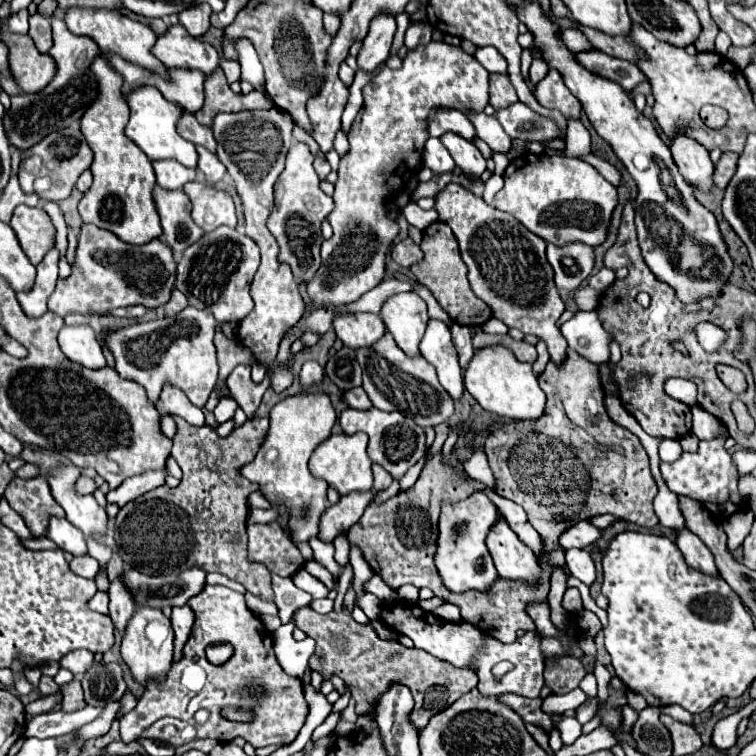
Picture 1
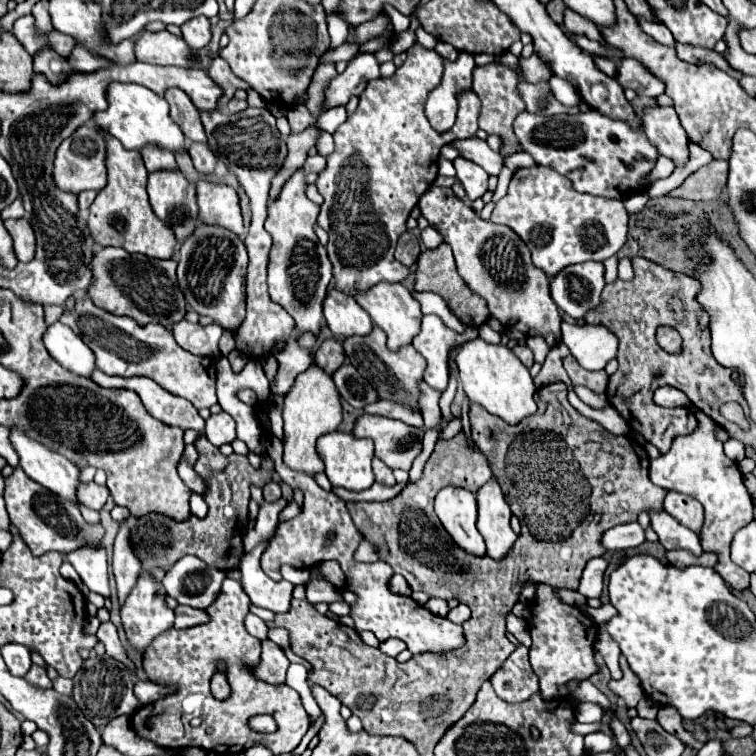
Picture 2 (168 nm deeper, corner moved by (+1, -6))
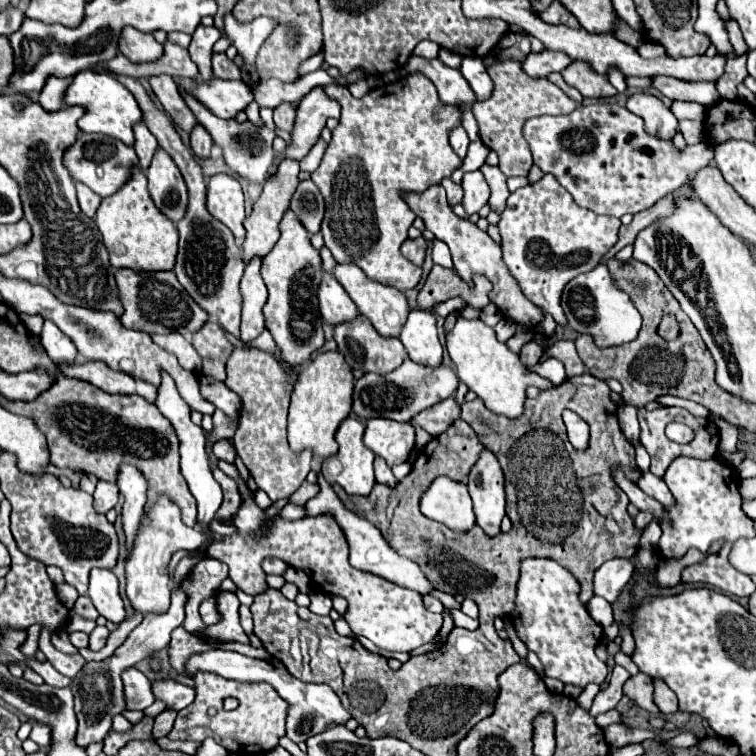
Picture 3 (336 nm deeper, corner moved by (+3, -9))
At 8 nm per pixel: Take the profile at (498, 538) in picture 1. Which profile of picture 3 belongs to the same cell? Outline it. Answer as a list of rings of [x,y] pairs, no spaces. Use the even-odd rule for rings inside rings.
[[[488,448],[480,452],[480,458],[470,470],[468,490],[474,500],[476,522],[488,536],[496,536],[500,532],[500,522],[506,516],[506,492],[498,458]]]

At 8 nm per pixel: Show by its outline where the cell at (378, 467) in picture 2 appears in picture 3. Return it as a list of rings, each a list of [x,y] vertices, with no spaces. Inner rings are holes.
[[[376,456],[376,460],[374,460],[374,470],[376,470],[376,482],[380,482],[380,484],[386,484],[386,486],[396,486],[396,478],[394,478],[394,474],[392,474],[392,470],[390,470],[390,466],[384,462],[384,458],[380,458],[380,456]]]

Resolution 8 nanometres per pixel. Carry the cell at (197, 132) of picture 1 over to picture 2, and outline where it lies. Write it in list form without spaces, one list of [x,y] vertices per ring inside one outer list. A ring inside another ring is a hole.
[[[172,89],[172,91],[166,91],[166,101],[170,105],[170,115],[172,119],[176,121],[176,125],[184,131],[184,135],[190,139],[190,141],[196,141],[196,143],[206,143],[206,133],[204,133],[204,127],[200,123],[200,113],[196,111],[194,103],[190,101],[190,97],[184,93],[184,91],[178,91],[178,89]]]

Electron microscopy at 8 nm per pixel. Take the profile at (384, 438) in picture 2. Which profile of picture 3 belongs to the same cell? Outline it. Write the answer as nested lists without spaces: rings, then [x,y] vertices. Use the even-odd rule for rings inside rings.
[[[370,418],[366,422],[364,444],[382,456],[388,466],[404,462],[414,448],[412,424],[400,424],[386,418]]]

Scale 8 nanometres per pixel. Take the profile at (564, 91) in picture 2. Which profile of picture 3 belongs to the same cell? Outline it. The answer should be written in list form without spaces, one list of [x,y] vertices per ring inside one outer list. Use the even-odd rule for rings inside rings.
[[[572,62],[568,68],[562,70],[564,80],[578,88],[586,98],[610,98],[616,94],[616,88],[608,82],[606,74],[596,74],[588,62]]]

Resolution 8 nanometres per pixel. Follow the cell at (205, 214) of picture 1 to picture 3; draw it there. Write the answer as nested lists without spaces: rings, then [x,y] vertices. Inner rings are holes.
[[[216,174],[210,178],[208,210],[214,218],[224,222],[238,240],[244,238],[244,194],[238,178],[230,174]]]

